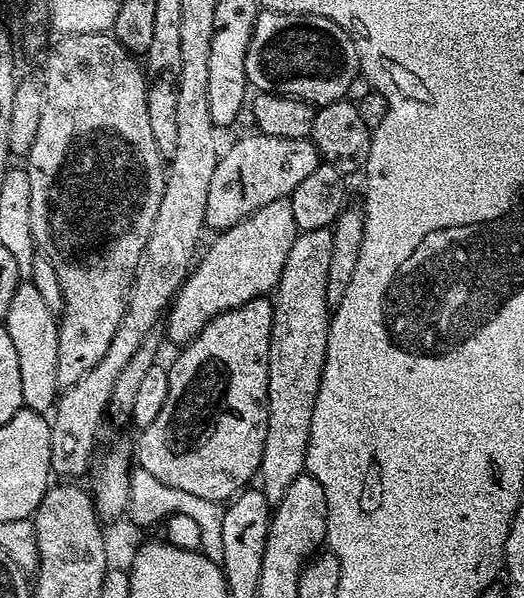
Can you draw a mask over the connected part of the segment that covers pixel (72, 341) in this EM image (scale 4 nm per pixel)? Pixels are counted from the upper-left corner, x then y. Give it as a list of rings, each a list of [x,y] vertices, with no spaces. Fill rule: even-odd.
[[[108,32],[61,35],[59,39],[56,45],[53,43],[47,49],[47,52],[49,51],[48,69],[45,70],[44,76],[42,75],[44,85],[42,118],[38,121],[38,135],[34,138],[34,146],[30,146],[26,157],[26,167],[30,178],[30,230],[38,241],[39,247],[53,264],[64,299],[64,309],[58,316],[58,372],[56,374],[56,387],[63,390],[73,388],[75,384],[82,382],[82,378],[86,378],[86,374],[90,374],[90,370],[94,370],[94,366],[102,362],[106,350],[110,350],[110,342],[114,342],[114,334],[128,307],[128,291],[132,287],[138,258],[142,258],[146,238],[150,238],[150,226],[154,224],[154,214],[158,212],[158,202],[162,202],[166,160],[161,156],[158,142],[154,142],[154,134],[150,131],[150,117],[146,115],[149,85],[146,81],[144,82],[145,73],[142,68],[140,73],[140,68],[136,65],[137,57],[126,51],[116,41],[115,36]]]

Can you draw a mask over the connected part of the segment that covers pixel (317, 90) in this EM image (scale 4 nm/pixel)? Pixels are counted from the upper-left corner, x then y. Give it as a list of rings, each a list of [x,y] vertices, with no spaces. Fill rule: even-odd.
[[[264,8],[256,13],[250,46],[246,50],[248,83],[256,92],[279,92],[281,96],[304,100],[313,106],[343,100],[350,90],[352,76],[340,76],[340,67],[344,64],[344,48],[339,39],[341,37],[336,24],[326,18],[301,16],[299,12],[275,12],[273,8]]]

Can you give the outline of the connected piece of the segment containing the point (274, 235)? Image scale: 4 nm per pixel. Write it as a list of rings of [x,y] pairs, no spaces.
[[[287,199],[266,202],[266,206],[243,216],[234,226],[219,233],[217,240],[205,250],[204,257],[202,252],[200,265],[198,260],[167,309],[169,338],[176,346],[183,346],[218,314],[267,297],[280,280],[286,254],[297,235],[294,210]]]

